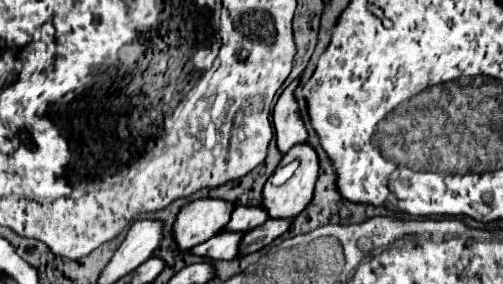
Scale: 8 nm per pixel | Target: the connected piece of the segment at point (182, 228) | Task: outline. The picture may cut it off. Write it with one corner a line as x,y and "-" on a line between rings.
203,198
189,202
181,208
177,222
173,226
175,242
181,250
191,250
193,246
215,236
231,218
231,202
219,202
217,198

